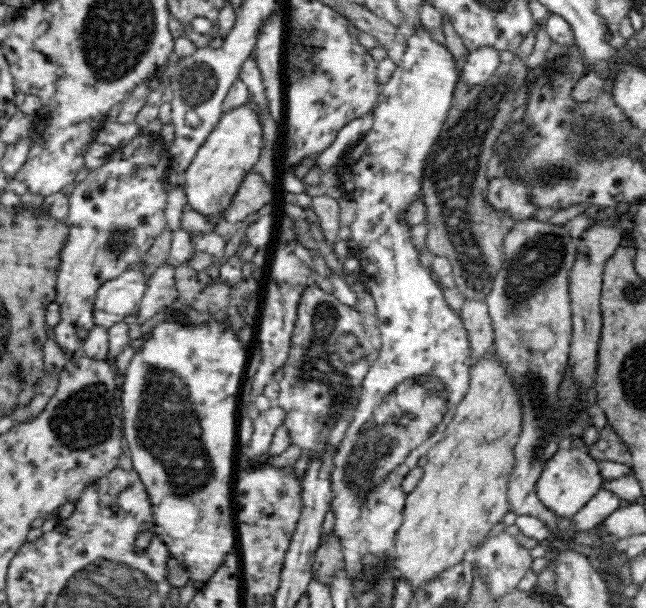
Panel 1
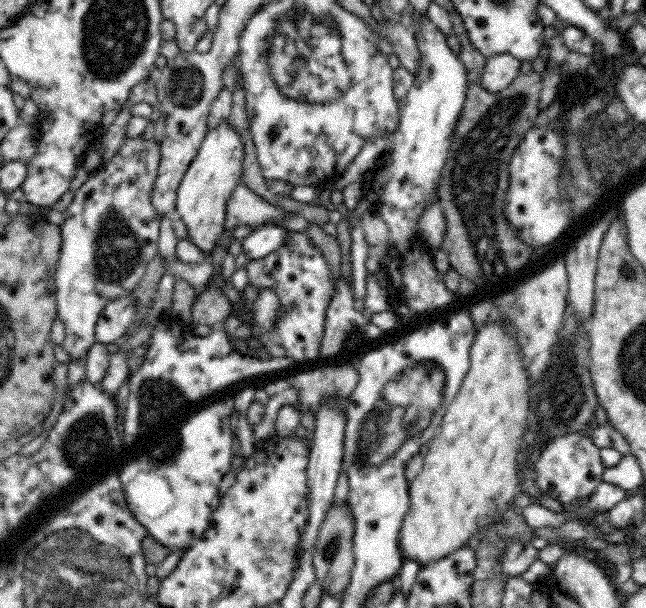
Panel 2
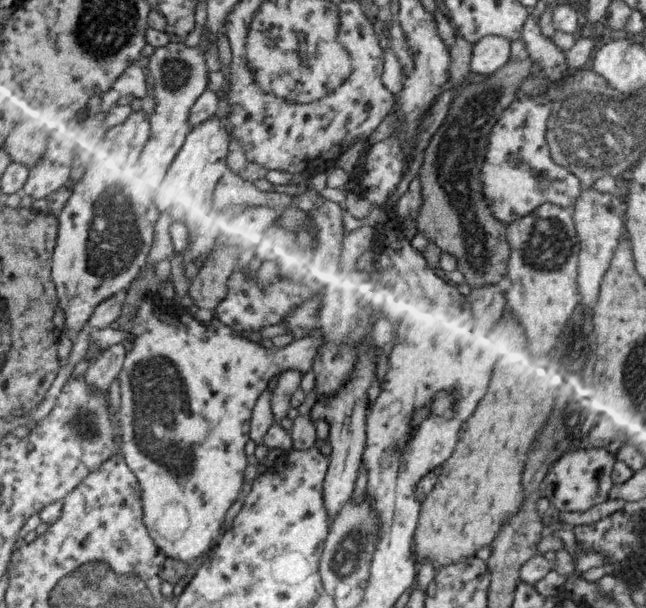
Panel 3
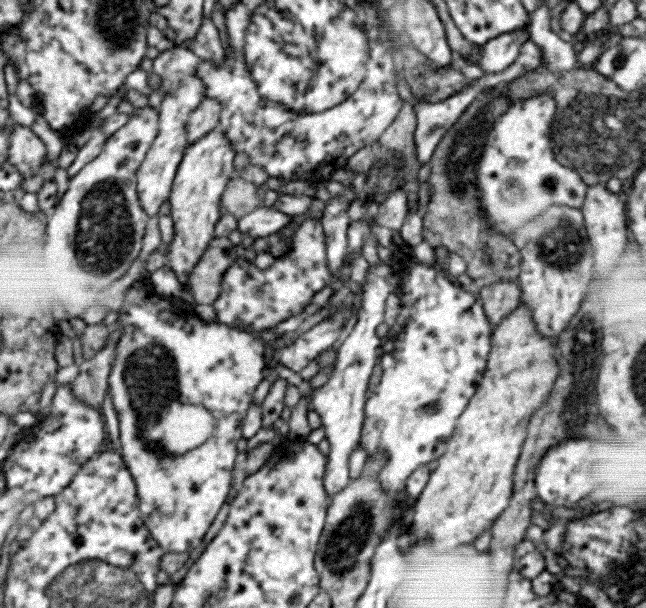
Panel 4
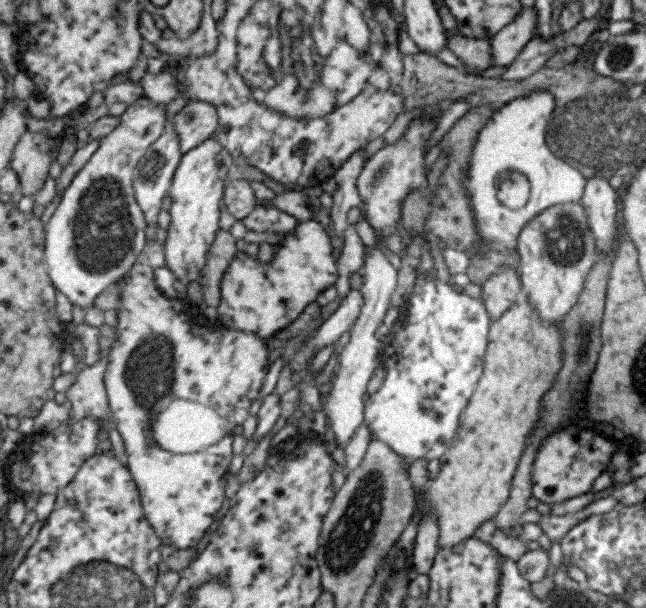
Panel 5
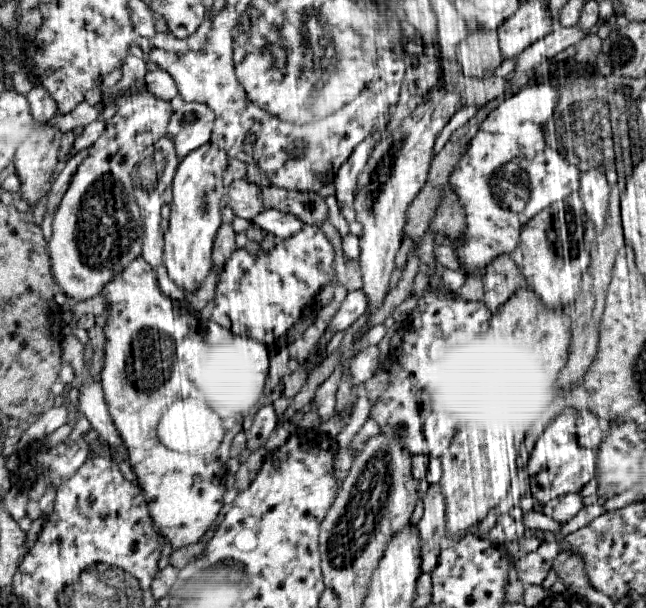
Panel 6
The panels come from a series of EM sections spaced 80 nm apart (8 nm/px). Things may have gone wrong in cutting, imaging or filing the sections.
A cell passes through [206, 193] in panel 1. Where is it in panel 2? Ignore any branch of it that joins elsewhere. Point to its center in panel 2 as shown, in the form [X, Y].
[204, 198]

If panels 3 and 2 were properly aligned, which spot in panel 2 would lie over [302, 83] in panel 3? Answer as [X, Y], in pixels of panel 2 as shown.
[313, 93]

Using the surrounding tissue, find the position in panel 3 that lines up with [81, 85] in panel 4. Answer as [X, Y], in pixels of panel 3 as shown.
[74, 81]

